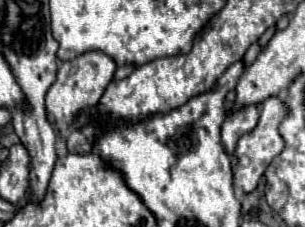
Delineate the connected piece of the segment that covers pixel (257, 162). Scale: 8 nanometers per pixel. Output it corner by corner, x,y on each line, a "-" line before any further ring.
270,97
262,103
260,107
260,119
258,125
240,137
236,151
232,153
232,171
234,171
234,187
240,187
244,193
250,193
256,189
260,177
264,175
266,167
270,165
270,161
284,149
284,139
278,133
278,125
280,121
288,115
288,109
284,105
284,101
280,101
278,97

